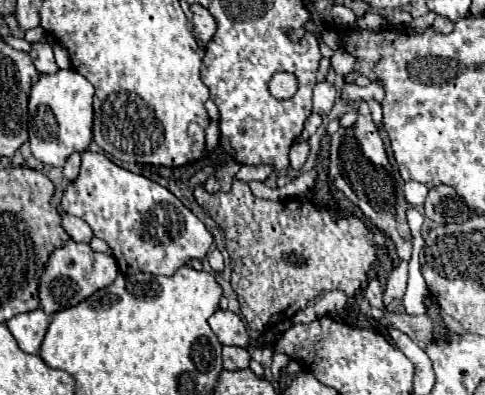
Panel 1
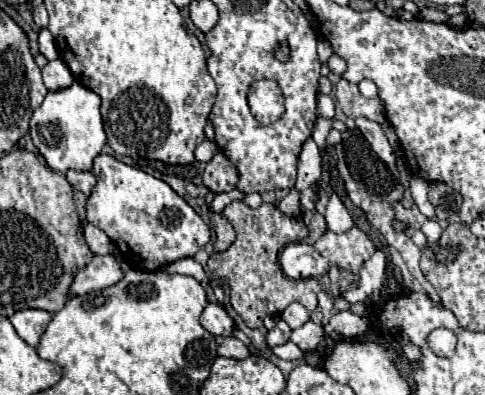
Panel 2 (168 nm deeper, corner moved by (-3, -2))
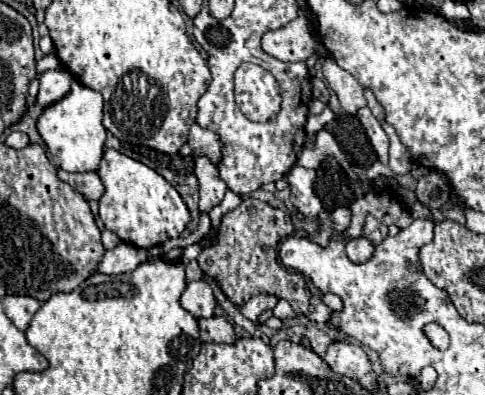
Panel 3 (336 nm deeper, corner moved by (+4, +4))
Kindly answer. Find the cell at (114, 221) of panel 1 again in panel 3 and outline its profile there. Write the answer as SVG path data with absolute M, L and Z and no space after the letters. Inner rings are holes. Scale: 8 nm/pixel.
M106 150L98 176L106 186L106 192L98 202L100 218L104 226L118 234L124 242L136 244L140 248L150 248L178 238L188 226L190 212L176 188L146 164L128 158L118 150Z

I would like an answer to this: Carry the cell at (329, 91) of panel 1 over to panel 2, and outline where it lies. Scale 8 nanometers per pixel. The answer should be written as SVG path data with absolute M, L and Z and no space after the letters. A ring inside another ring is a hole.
M319 92L317 94L317 112L323 118L333 118L335 116L335 102L333 102L333 98Z

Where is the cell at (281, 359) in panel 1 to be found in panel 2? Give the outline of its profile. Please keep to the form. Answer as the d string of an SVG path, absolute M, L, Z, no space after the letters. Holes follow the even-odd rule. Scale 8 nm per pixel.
M291 340L285 342L285 344L281 344L281 346L275 346L273 348L273 354L279 356L281 360L289 360L289 362L295 362L295 360L301 360L303 358L303 352Z

